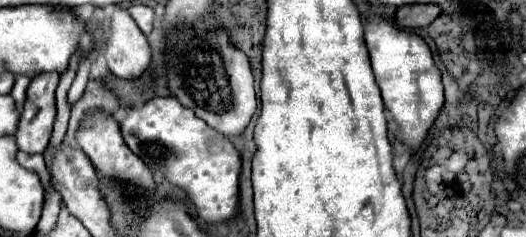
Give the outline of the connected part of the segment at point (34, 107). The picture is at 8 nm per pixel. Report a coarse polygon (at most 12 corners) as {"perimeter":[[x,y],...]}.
{"perimeter":[[59,75],[33,77],[17,127],[23,153],[43,153]]}

